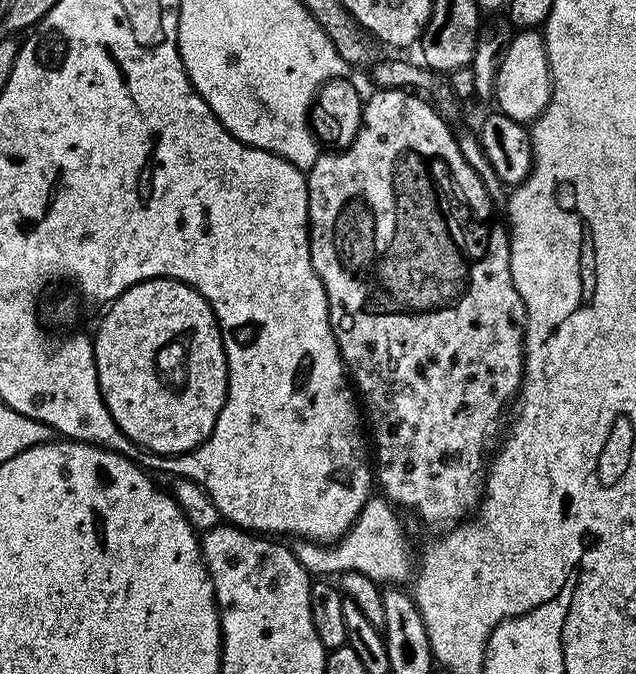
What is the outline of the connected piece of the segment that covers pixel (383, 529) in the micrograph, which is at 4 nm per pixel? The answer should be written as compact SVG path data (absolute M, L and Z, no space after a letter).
M388 508L382 509L380 513L365 511L360 519L331 546L325 546L320 542L297 543L300 545L295 545L294 551L300 560L300 565L310 574L361 572L384 586L396 586L404 582L400 580L406 579L411 574L412 560L408 557L408 544L404 541L400 520L391 512L393 509Z

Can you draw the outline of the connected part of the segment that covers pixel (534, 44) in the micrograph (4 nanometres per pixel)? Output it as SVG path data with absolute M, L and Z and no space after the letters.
M520 30L504 48L496 72L495 107L512 120L531 122L541 116L552 93L552 74L548 71L548 48L536 30Z

